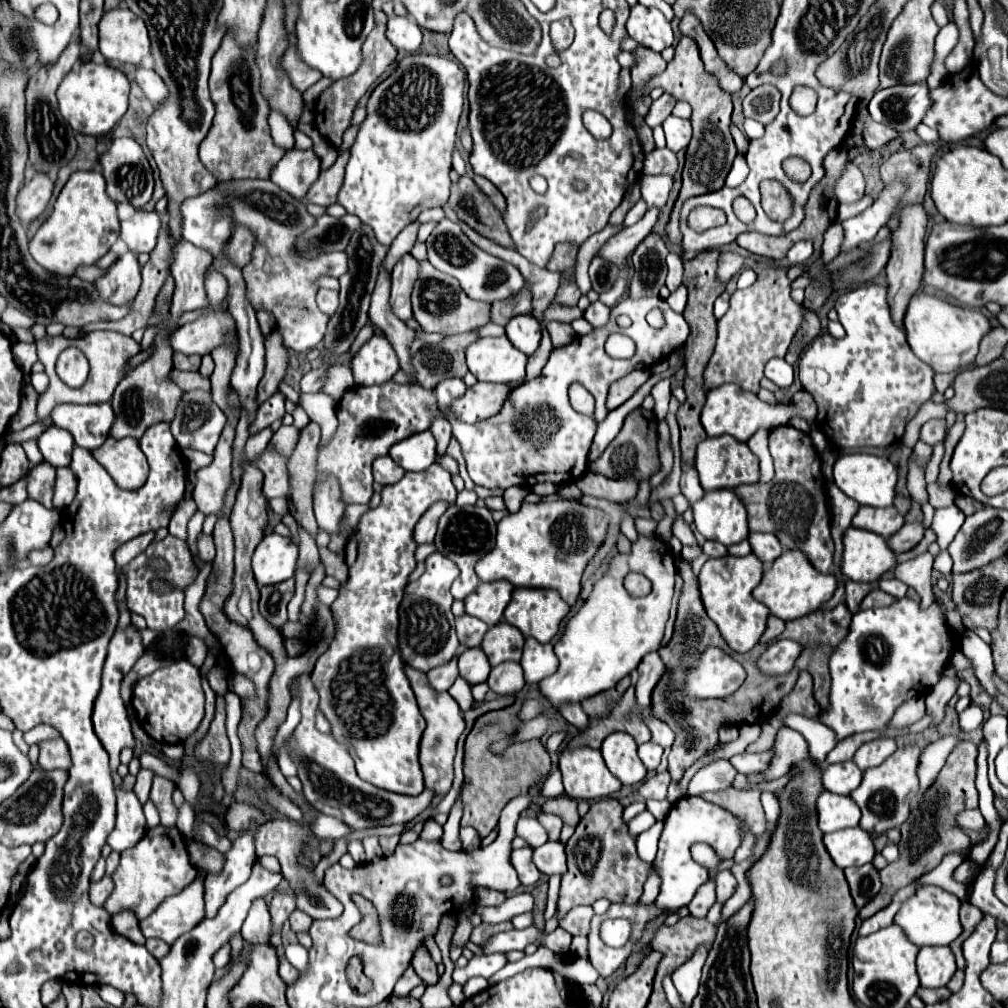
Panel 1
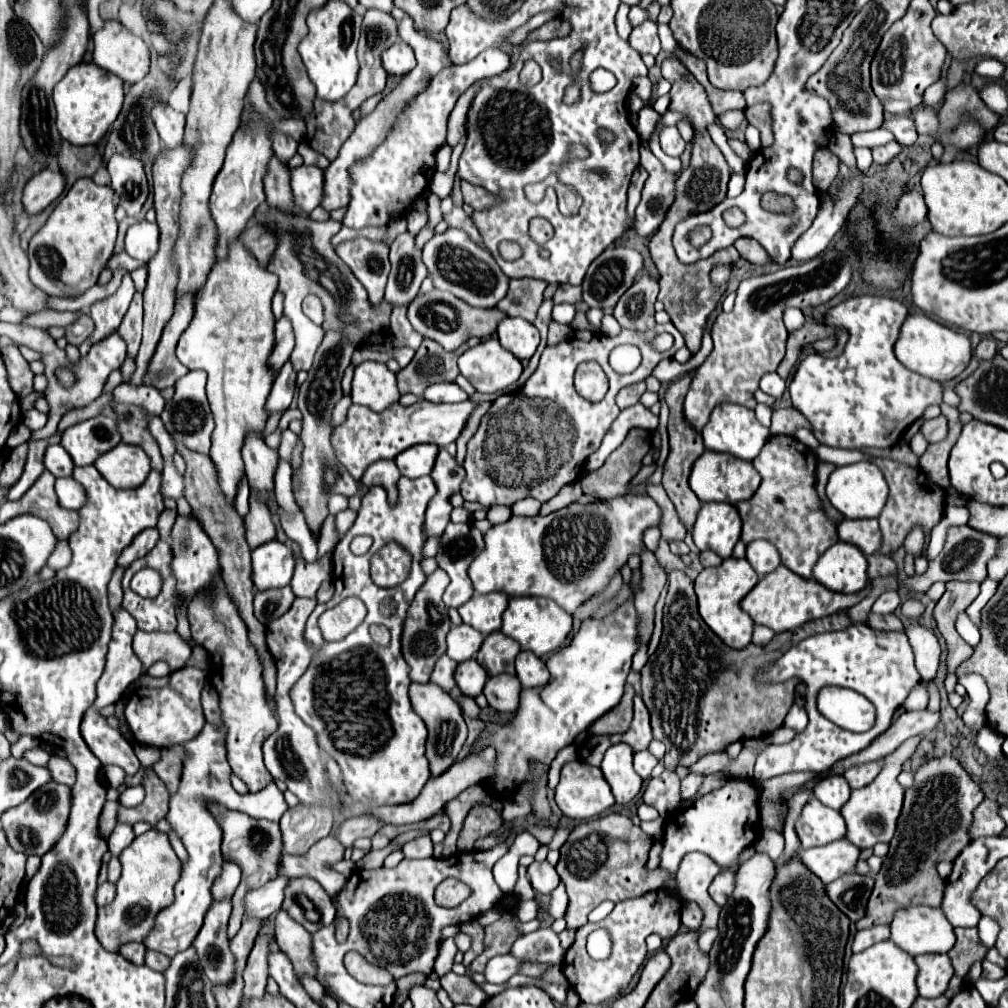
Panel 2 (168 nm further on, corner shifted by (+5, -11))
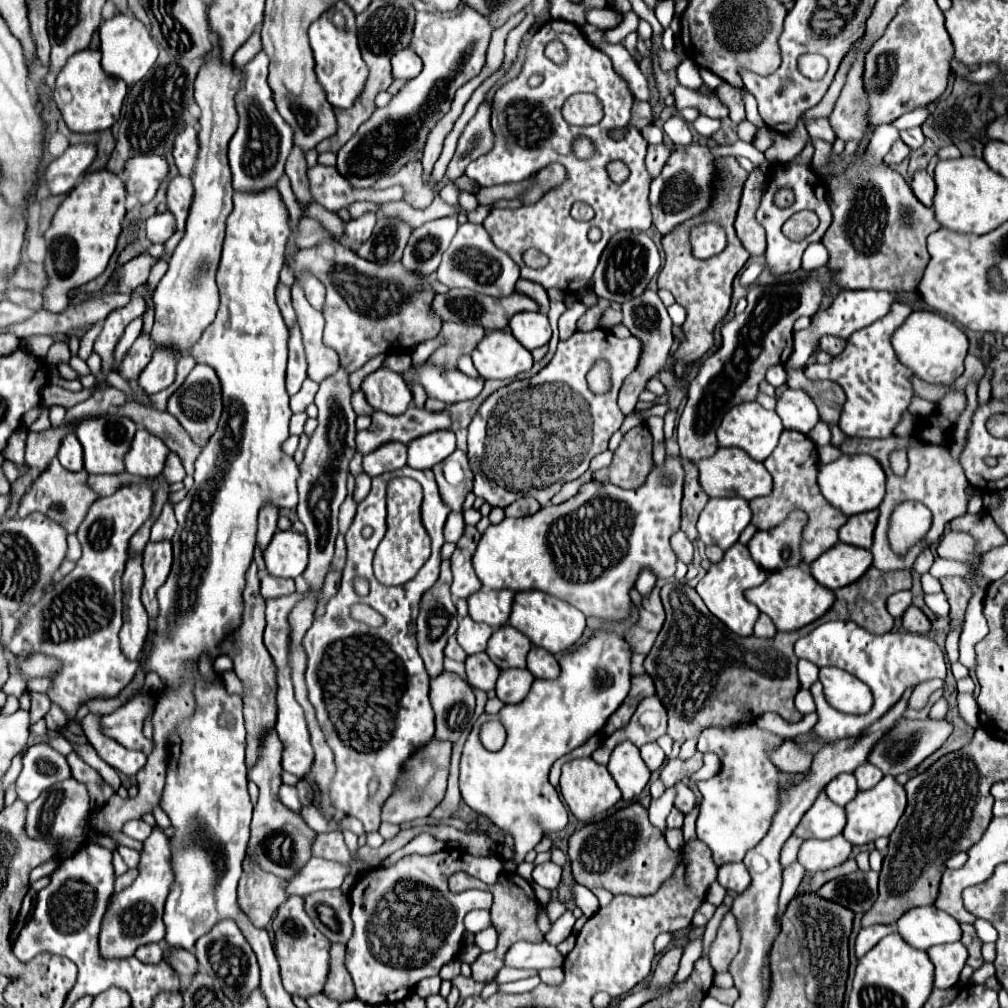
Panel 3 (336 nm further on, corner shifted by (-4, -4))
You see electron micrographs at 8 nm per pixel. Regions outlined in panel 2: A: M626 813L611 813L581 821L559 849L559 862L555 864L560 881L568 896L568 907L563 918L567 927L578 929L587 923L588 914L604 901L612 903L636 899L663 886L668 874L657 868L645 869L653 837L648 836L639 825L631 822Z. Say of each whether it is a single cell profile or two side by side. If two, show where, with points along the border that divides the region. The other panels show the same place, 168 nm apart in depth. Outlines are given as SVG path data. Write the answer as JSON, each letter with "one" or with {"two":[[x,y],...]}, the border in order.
{"A":"one"}

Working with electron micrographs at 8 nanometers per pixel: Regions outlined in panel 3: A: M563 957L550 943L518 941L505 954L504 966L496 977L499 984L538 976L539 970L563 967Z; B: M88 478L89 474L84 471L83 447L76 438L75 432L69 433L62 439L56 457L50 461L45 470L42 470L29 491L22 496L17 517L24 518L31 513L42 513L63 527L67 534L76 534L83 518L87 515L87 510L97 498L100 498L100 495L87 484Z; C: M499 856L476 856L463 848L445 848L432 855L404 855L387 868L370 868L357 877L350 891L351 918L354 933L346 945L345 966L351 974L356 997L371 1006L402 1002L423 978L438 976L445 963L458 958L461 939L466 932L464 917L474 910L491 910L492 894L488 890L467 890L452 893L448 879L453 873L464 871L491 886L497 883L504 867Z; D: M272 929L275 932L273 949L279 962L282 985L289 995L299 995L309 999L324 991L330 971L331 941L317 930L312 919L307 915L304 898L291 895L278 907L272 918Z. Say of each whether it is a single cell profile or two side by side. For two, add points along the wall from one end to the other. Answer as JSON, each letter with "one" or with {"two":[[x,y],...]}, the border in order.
{"A":{"two":[[504,966],[534,969],[537,972]]},"B":{"two":[[56,455],[56,458],[69,470],[83,470]]},"C":"one","D":"one"}

